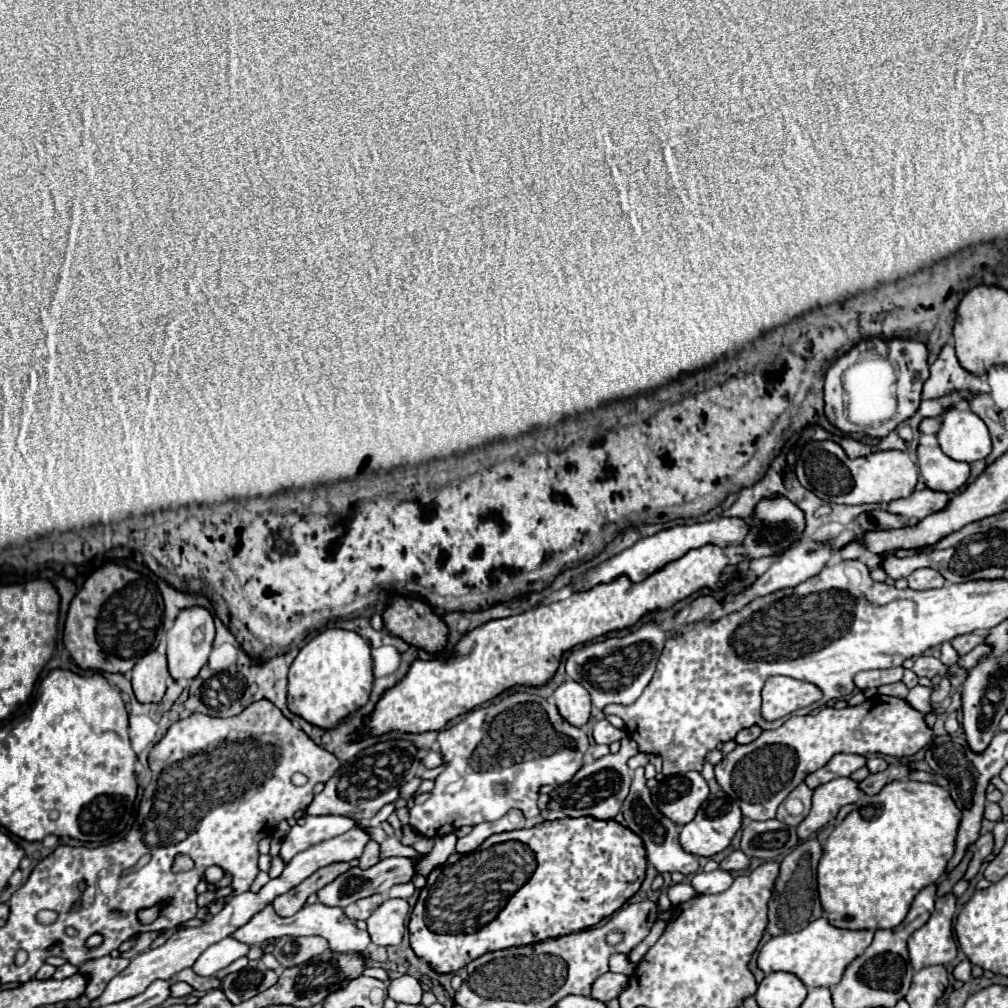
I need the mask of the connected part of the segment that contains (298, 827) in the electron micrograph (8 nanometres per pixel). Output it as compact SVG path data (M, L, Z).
M306 815L302 823L296 823L282 841L280 857L292 859L298 851L306 851L316 843L338 837L354 827L354 819L342 815Z

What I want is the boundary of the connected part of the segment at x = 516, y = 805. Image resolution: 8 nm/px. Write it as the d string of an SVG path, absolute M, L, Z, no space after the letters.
M514 691L490 705L472 709L456 725L442 729L438 733L438 745L446 769L434 779L434 789L430 791L428 801L410 809L410 827L424 837L442 837L460 829L462 825L496 821L510 809L520 809L524 817L540 815L536 805L538 787L562 785L570 781L578 767L582 767L584 763L588 737L582 729L570 725L564 717L560 717L558 707L552 699L534 693Z

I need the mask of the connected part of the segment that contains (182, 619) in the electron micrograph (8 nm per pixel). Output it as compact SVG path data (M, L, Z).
M186 607L178 613L178 617L174 619L174 625L168 629L166 633L166 655L168 655L168 669L170 675L174 679L194 679L198 675L198 671L206 665L210 649L212 649L212 641L216 635L216 627L214 627L214 619L212 613L204 607Z

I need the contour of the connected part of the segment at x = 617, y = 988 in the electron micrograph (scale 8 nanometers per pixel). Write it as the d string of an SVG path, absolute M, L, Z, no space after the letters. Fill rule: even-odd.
M604 973L602 977L598 977L592 985L592 997L602 1001L602 1003L608 1003L610 999L616 999L620 997L620 993L626 989L628 985L628 977L622 975L622 973Z

